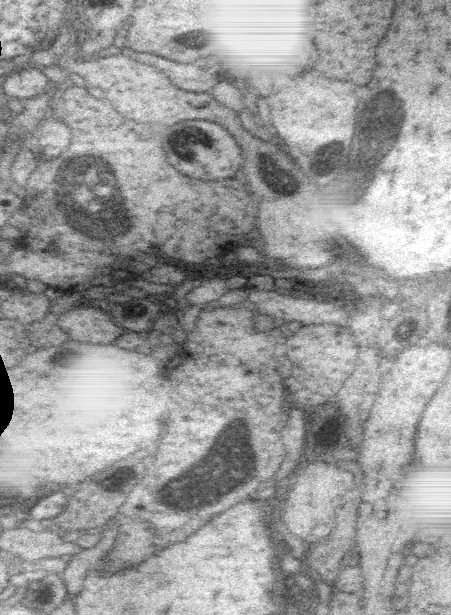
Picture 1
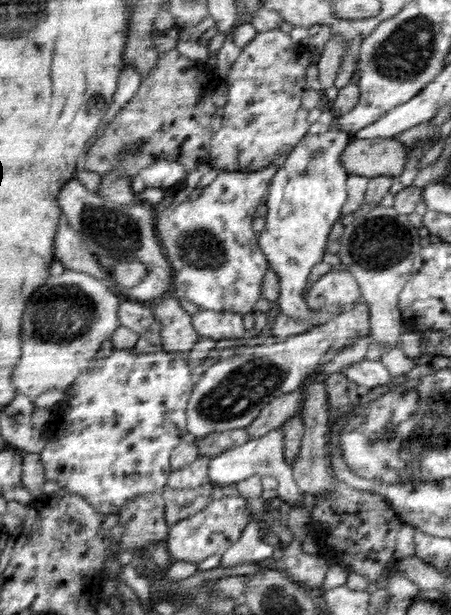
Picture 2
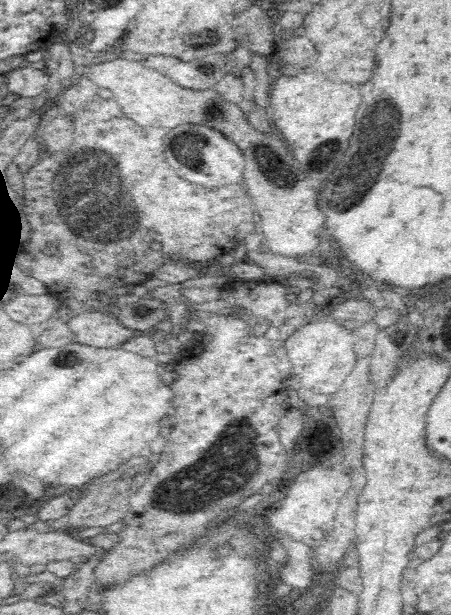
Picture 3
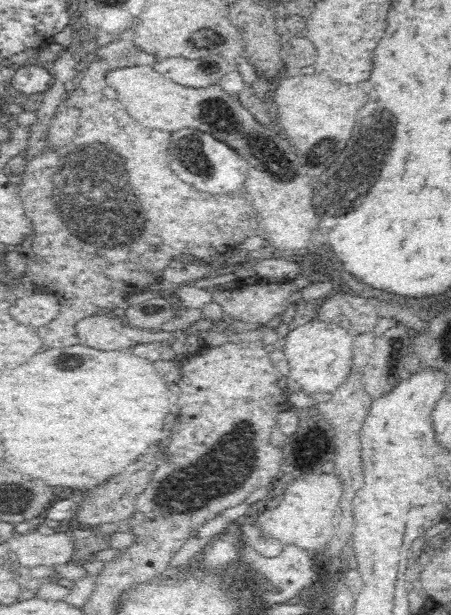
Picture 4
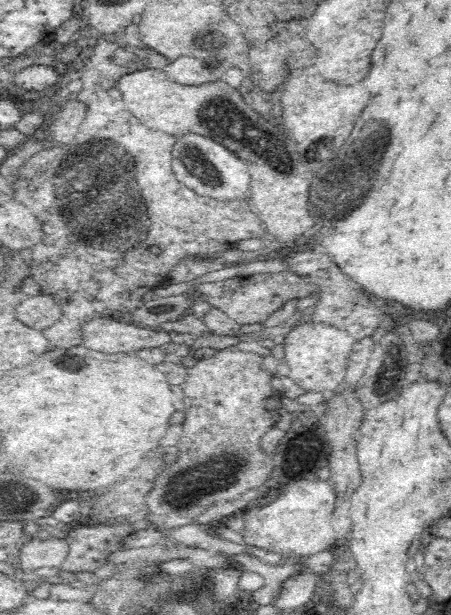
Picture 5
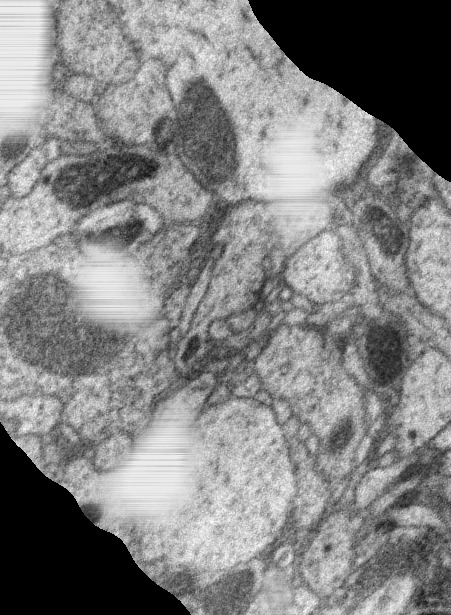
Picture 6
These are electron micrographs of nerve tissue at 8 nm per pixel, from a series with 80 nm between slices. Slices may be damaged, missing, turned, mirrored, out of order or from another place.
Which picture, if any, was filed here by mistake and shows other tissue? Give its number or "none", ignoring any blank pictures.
2

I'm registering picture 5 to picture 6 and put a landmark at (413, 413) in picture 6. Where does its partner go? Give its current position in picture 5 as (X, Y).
(266, 519)

